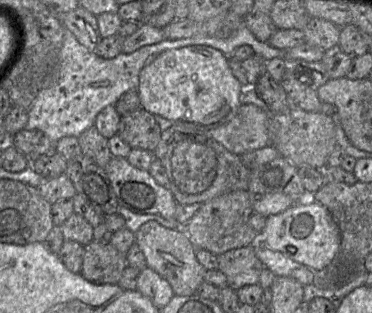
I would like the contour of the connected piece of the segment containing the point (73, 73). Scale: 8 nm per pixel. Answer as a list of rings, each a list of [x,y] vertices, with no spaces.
[[[243,25],[236,34],[228,38],[212,36],[192,36],[183,39],[164,39],[163,41],[139,48],[132,53],[121,52],[116,57],[105,59],[95,51],[90,51],[80,44],[73,33],[64,27],[64,39],[59,61],[48,76],[48,86],[44,86],[28,109],[26,129],[40,130],[55,144],[63,137],[79,137],[84,131],[95,125],[96,117],[107,106],[114,105],[122,95],[136,90],[142,68],[155,56],[171,49],[192,45],[206,45],[231,55],[241,45],[249,45],[255,56],[263,60],[283,57],[284,51],[271,46],[268,42],[258,40],[251,30]]]

